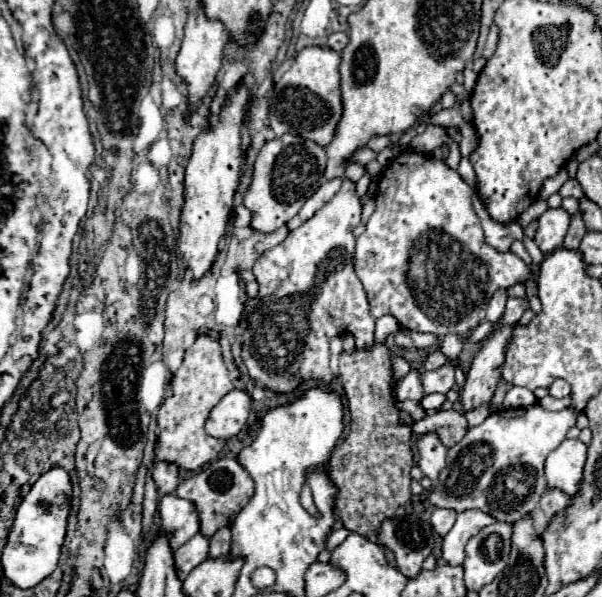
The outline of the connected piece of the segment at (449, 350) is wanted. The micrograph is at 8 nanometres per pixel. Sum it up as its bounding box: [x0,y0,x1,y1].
[441,334,463,360]

